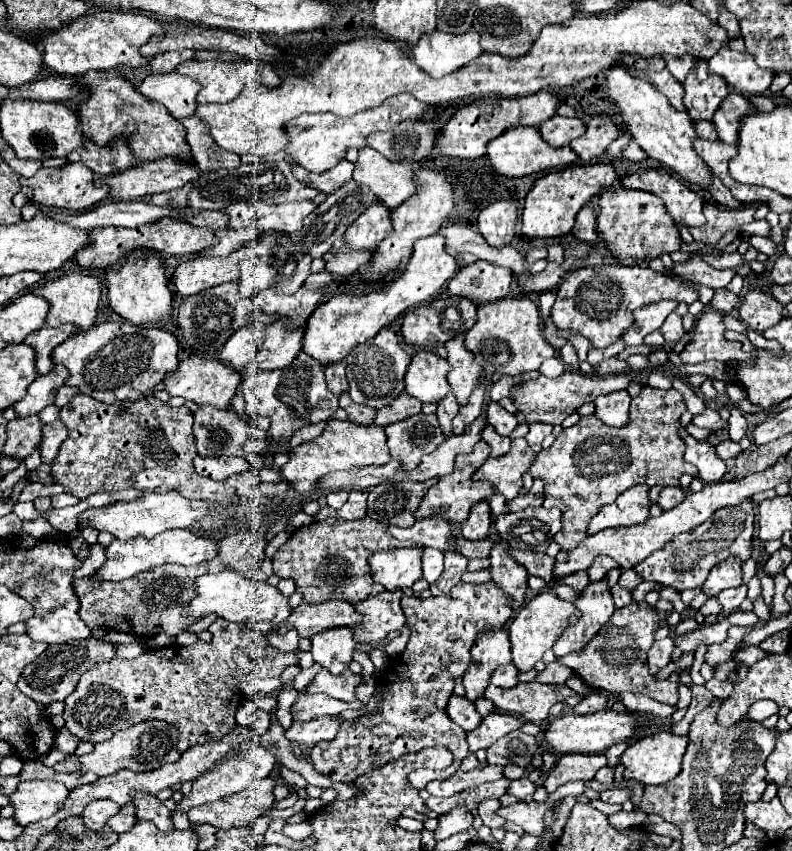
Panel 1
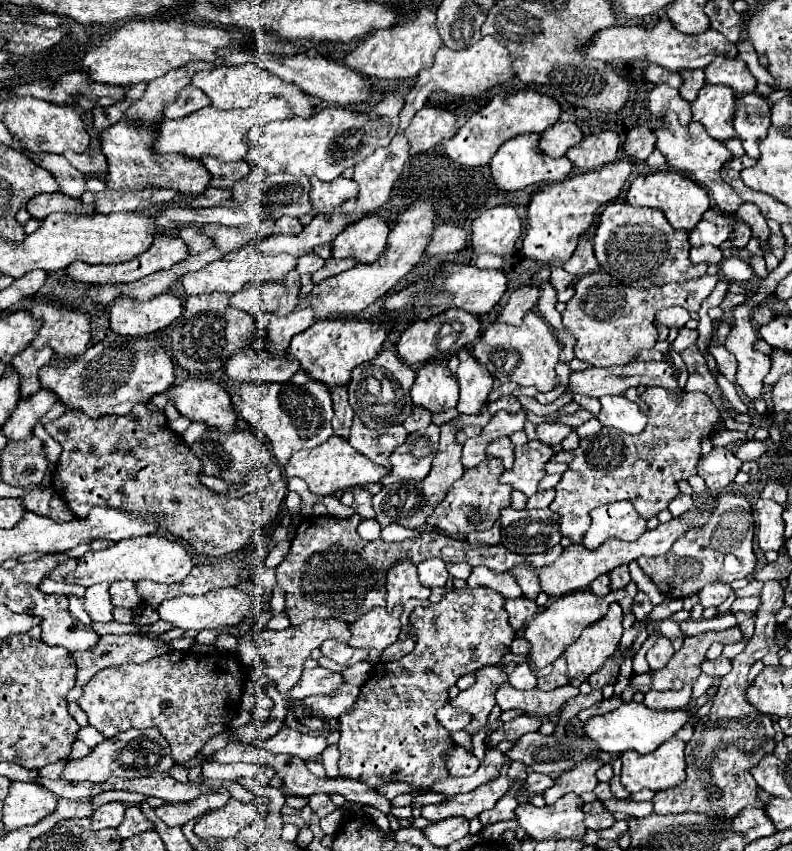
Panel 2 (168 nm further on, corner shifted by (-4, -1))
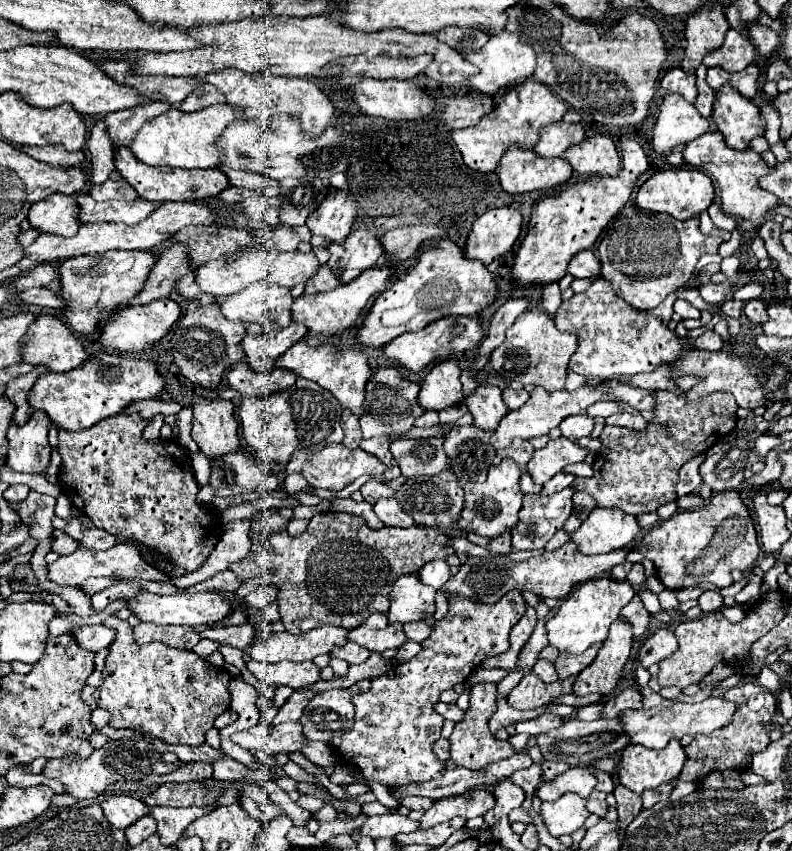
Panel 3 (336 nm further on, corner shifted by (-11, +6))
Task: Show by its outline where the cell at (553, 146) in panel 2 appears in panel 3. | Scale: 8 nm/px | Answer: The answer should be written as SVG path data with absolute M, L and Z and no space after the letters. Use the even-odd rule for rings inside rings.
M557 121L539 131L539 143L533 147L533 151L539 157L561 157L561 153L567 147L577 145L583 139L585 139L585 131L579 123Z

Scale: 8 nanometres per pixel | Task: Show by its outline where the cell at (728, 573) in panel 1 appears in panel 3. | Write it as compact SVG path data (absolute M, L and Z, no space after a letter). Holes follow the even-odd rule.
M705 591L697 599L697 603L699 603L699 607L701 607L703 613L713 613L713 611L719 611L723 607L723 597L717 591Z

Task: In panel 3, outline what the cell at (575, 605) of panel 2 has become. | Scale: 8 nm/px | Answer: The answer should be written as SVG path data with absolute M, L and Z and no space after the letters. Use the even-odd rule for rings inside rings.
M609 577L593 579L587 581L585 585L577 587L561 605L557 607L557 615L547 621L547 633L549 633L549 643L567 653L583 653L589 649L593 643L601 643L607 639L611 623L619 617L621 607L625 607L635 595L635 589L627 581L615 581Z

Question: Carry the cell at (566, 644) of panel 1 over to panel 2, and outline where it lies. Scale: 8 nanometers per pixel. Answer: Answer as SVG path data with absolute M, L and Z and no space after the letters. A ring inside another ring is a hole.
M610 604L606 616L594 624L590 624L582 636L564 650L564 658L568 662L570 682L580 686L592 672L600 670L604 660L614 654L622 636L622 608L618 604Z

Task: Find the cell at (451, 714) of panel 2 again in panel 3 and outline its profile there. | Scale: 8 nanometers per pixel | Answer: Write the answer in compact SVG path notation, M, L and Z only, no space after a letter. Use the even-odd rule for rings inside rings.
M437 703L437 705L435 705L435 709L437 709L437 713L439 713L443 719L451 719L451 721L455 721L455 723L465 715L465 711L461 711L457 705Z

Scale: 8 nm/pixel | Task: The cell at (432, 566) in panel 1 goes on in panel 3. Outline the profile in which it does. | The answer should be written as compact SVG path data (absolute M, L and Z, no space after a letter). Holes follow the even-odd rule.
M429 561L421 571L419 571L419 581L423 585L429 585L433 589L439 589L449 581L449 565L445 561Z

